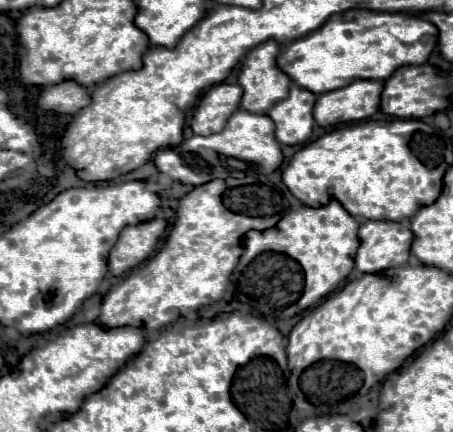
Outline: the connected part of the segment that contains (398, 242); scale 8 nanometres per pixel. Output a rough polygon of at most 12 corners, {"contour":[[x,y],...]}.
{"contour":[[365,220],[355,268],[377,274],[407,264],[403,222]]}

